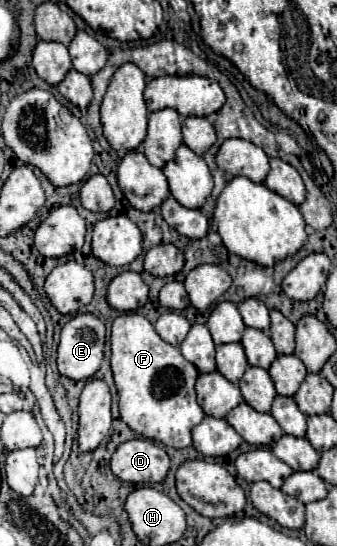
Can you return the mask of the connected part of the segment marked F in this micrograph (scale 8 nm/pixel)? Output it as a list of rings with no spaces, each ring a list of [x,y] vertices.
[[[126,313],[114,319],[110,351],[122,421],[134,433],[160,441],[166,447],[180,449],[192,445],[190,431],[204,419],[204,411],[198,407],[194,391],[198,369],[182,357],[178,347],[162,341],[154,325],[138,313]]]

